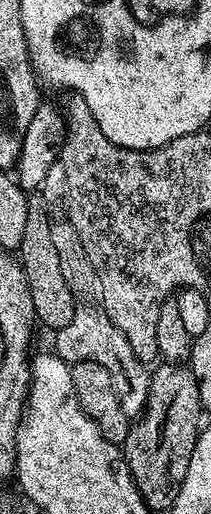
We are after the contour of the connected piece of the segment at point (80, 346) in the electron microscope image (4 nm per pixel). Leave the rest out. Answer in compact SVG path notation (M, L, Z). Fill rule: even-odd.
M58 219L51 230L51 239L55 250L59 250L59 267L63 270L63 279L73 295L75 302L75 318L67 322L67 326L56 329L56 355L66 364L72 366L80 360L99 362L107 374L111 374L111 386L115 386L115 394L119 394L119 406L123 406L123 414L130 418L140 417L148 398L150 369L139 358L135 358L135 350L131 350L131 342L123 338L123 334L107 318L101 309L101 287L97 275L89 264L83 250L83 242L79 242L79 234L69 225L68 219Z

